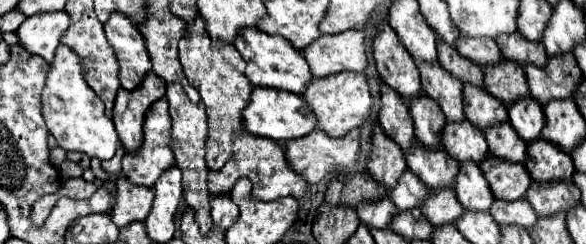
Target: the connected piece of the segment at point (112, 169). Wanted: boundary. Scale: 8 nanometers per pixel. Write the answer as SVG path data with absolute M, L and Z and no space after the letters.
M119 142L114 157L110 160L101 162L102 169L110 175L117 175L121 171L121 161L124 155L125 155L124 148L121 142Z

